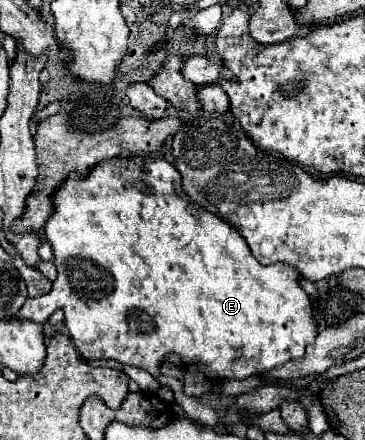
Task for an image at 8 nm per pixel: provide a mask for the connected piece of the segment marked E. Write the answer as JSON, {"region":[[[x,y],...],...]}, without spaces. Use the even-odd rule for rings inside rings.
{"region":[[[134,155],[128,159],[110,159],[108,163],[98,163],[94,171],[86,179],[70,177],[66,183],[58,187],[54,193],[54,213],[46,223],[46,239],[52,245],[54,251],[54,265],[58,269],[58,277],[52,283],[52,291],[42,297],[28,297],[22,309],[18,311],[18,319],[30,319],[36,323],[44,323],[50,313],[56,309],[64,309],[66,313],[66,327],[70,331],[70,337],[74,339],[74,345],[78,347],[80,355],[84,359],[114,359],[122,365],[134,365],[140,369],[146,369],[153,377],[160,375],[160,366],[166,355],[176,353],[180,355],[182,363],[192,373],[202,373],[204,377],[218,381],[218,379],[246,379],[264,371],[270,371],[286,361],[297,360],[304,355],[304,349],[308,343],[312,343],[318,335],[318,325],[314,323],[314,315],[310,315],[310,297],[300,287],[300,273],[298,269],[290,267],[288,263],[274,263],[274,265],[260,265],[242,235],[234,227],[230,227],[226,221],[222,221],[218,215],[212,215],[204,211],[202,207],[196,207],[186,199],[186,195],[180,191],[180,173],[174,165],[160,157],[148,157],[148,155]]]}

